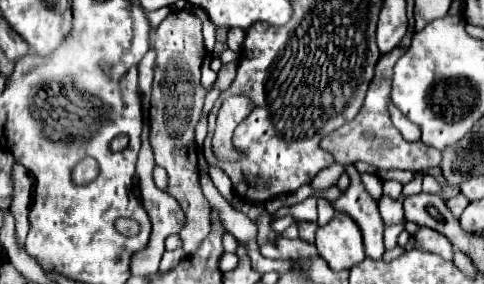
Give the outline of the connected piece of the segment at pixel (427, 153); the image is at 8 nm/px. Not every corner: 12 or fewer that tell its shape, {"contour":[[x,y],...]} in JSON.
{"contour":[[383,54],[359,114],[323,138],[337,164],[429,170],[441,152],[405,142],[387,102],[395,62]]}

